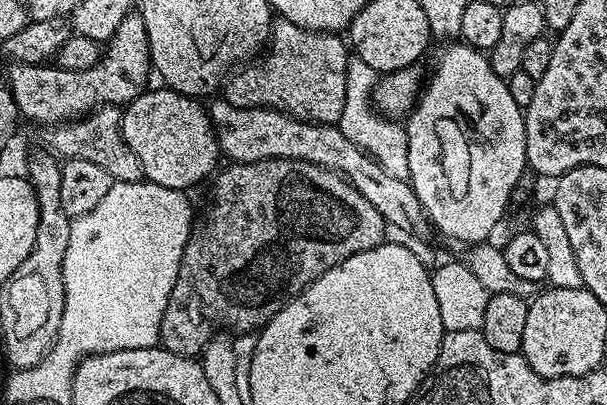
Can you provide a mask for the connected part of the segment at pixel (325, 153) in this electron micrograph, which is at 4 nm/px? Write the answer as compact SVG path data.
M221 97L208 104L211 124L215 129L220 152L232 162L259 162L269 158L293 158L296 161L313 162L342 174L373 204L383 220L393 227L401 227L410 233L426 234L429 229L427 212L421 207L416 192L408 180L389 175L367 152L346 139L338 126L297 120L275 109L237 108Z

